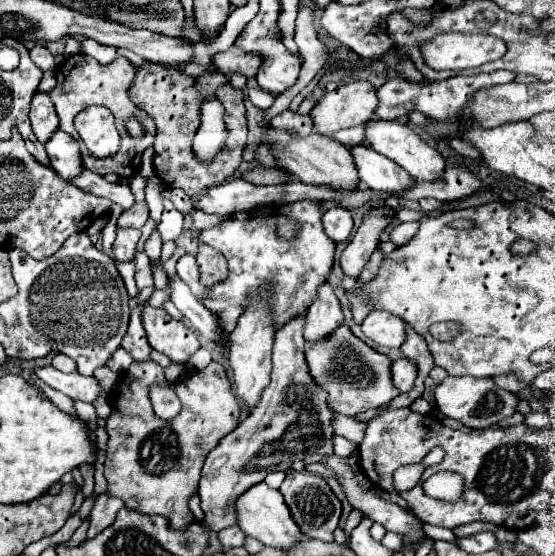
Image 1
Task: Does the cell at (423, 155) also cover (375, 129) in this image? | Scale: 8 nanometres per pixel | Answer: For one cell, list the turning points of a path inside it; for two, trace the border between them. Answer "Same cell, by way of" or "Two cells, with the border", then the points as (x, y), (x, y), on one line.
Same cell, by way of (402, 138)

